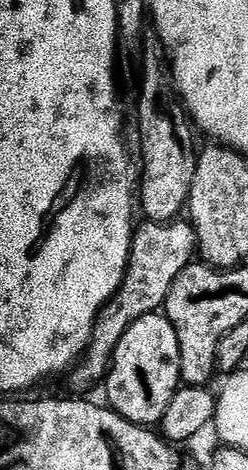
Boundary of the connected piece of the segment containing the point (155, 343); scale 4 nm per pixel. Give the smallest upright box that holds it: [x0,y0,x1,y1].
[103,314,182,426]

